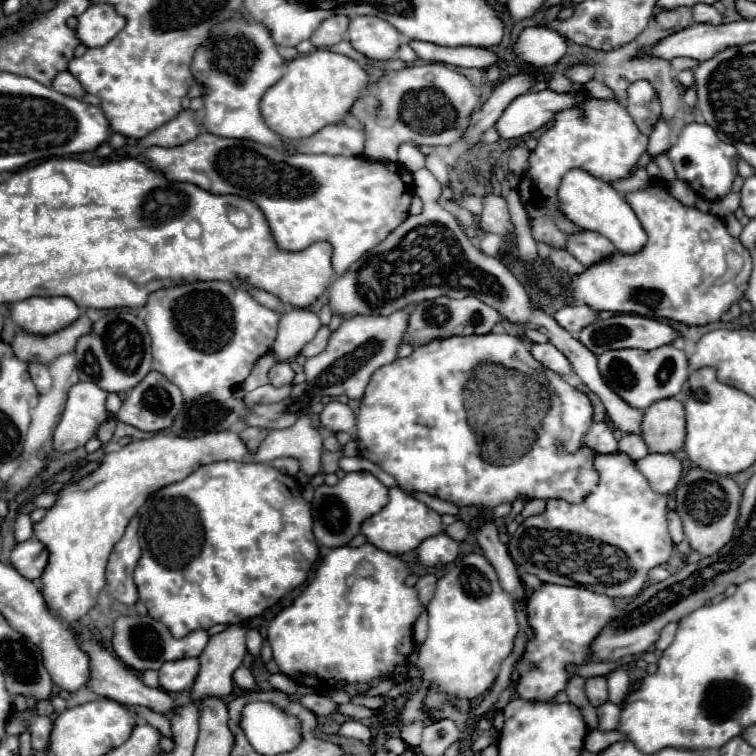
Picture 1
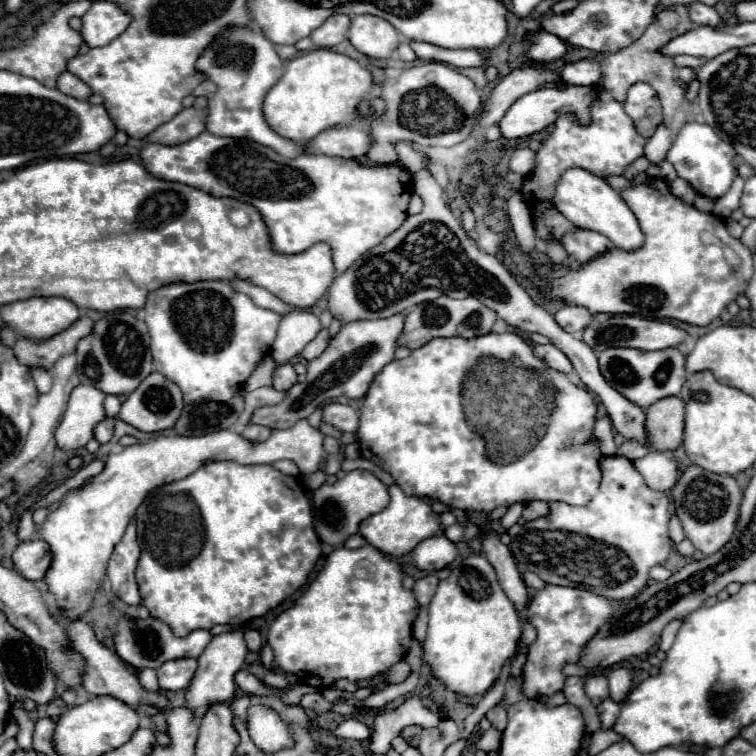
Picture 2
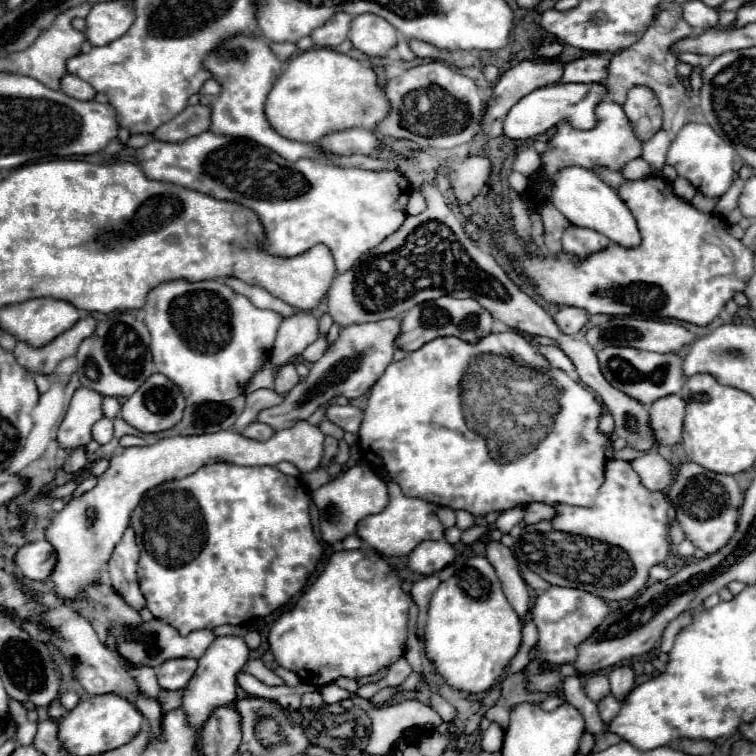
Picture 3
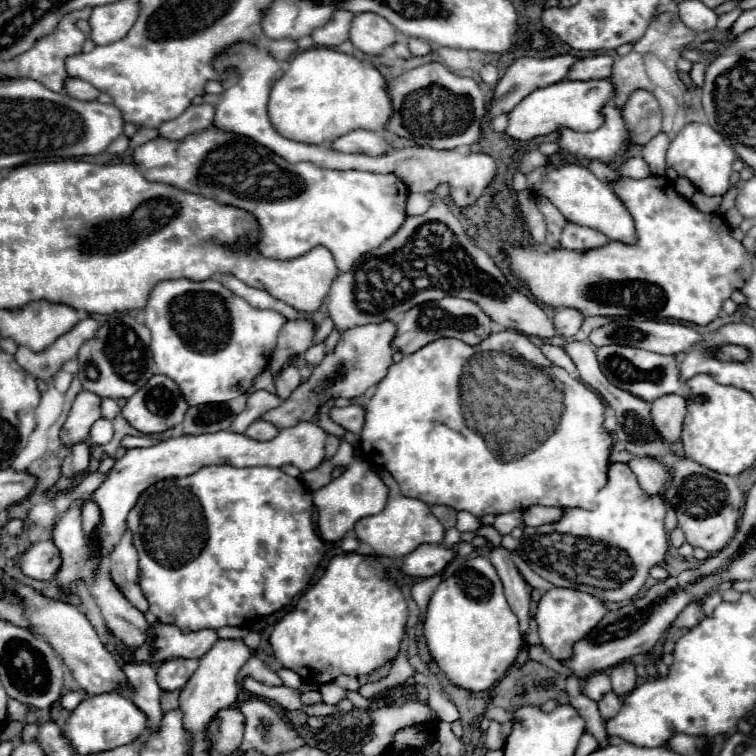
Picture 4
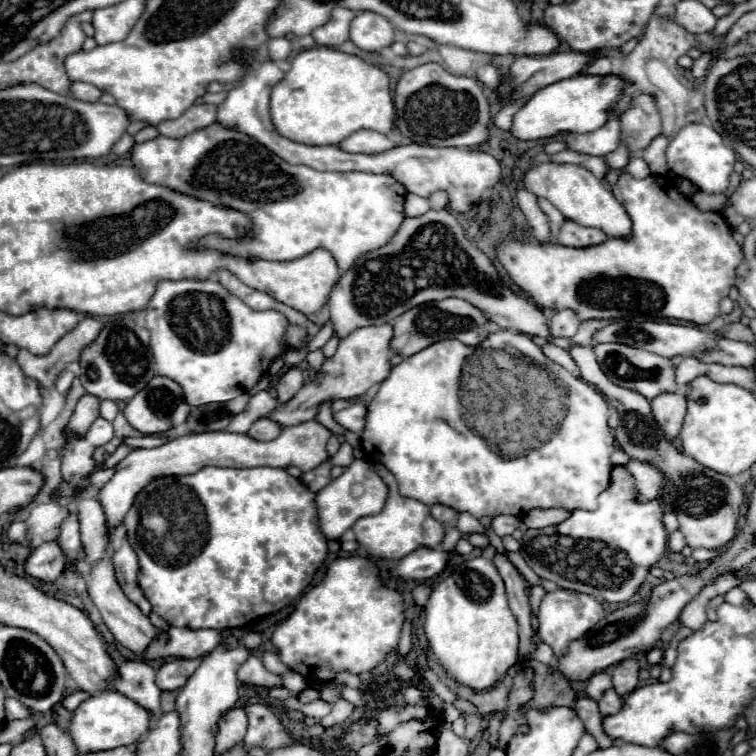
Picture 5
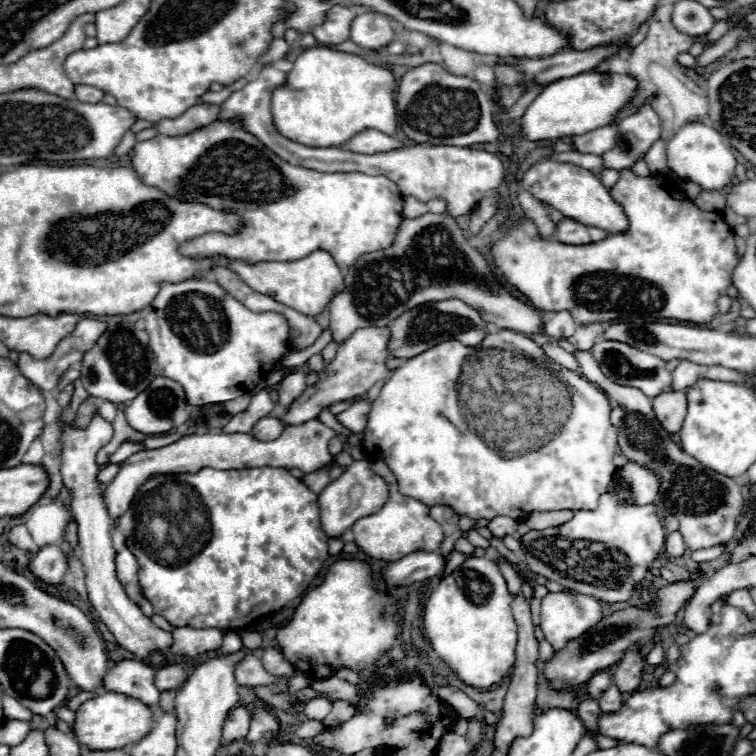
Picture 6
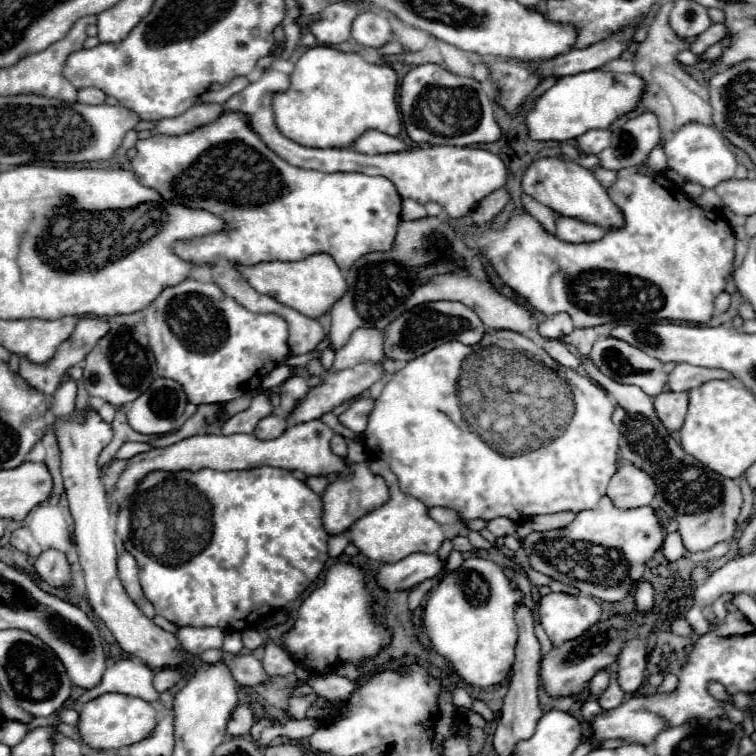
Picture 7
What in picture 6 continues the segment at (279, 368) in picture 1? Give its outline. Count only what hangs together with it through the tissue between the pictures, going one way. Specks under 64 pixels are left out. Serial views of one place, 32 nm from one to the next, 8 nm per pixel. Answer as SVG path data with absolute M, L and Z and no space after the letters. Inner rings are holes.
M294 370L290 372L278 386L278 392L280 392L280 408L282 410L288 410L290 404L308 388L306 384L306 376L304 372L300 370Z

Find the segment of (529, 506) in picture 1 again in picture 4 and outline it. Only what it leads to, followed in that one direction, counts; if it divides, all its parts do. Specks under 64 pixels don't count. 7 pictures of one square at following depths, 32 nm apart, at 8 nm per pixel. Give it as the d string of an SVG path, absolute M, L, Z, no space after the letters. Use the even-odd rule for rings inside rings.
M532 506L524 512L524 524L526 526L542 526L542 524L554 524L562 520L564 512L560 508L540 508Z

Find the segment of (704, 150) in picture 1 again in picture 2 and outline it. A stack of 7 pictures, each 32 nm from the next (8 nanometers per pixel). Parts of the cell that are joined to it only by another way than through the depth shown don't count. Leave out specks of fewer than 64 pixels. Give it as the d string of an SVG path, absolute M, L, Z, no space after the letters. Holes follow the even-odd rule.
M692 122L692 124L682 126L672 148L666 154L666 160L676 168L680 178L684 178L692 184L692 188L698 194L716 200L728 192L728 188L736 176L734 156L736 156L736 152L732 148L732 144L720 140L720 136L716 136L716 132L708 124Z

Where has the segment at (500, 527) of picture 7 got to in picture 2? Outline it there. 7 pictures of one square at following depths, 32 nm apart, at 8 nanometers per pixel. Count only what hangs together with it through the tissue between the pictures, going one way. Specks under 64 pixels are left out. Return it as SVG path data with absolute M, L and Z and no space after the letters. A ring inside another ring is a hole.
M514 504L514 506L510 506L508 512L500 518L500 526L502 526L504 530L508 530L510 526L514 526L514 524L520 520L520 516L522 516L522 508L524 508L524 504Z

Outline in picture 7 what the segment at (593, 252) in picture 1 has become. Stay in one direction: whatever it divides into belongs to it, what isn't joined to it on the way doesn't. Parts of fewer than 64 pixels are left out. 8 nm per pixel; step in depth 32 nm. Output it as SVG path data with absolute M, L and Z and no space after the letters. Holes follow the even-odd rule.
M560 216L556 220L556 236L560 236L564 242L594 242L600 240L606 234L604 228L590 224L590 222L582 222L578 218L568 218L568 216Z

